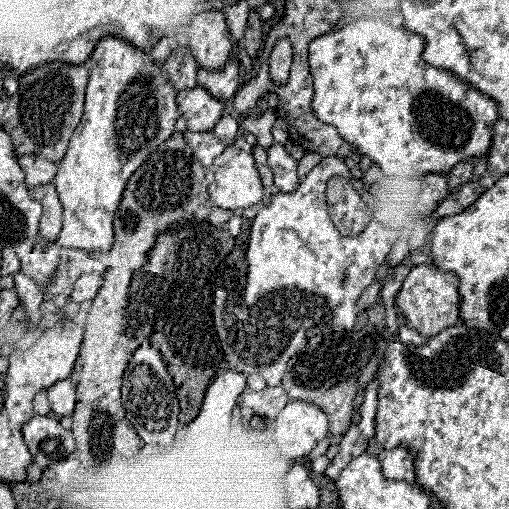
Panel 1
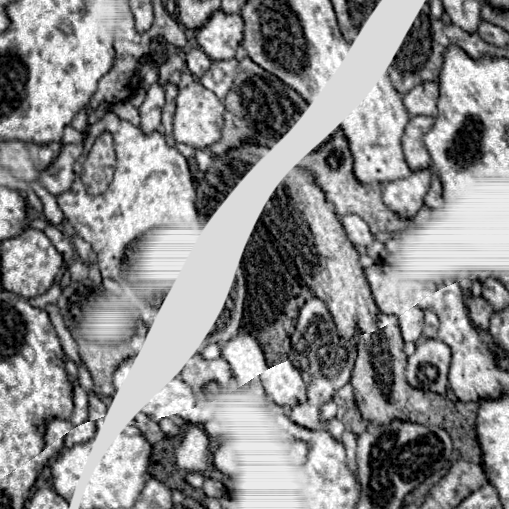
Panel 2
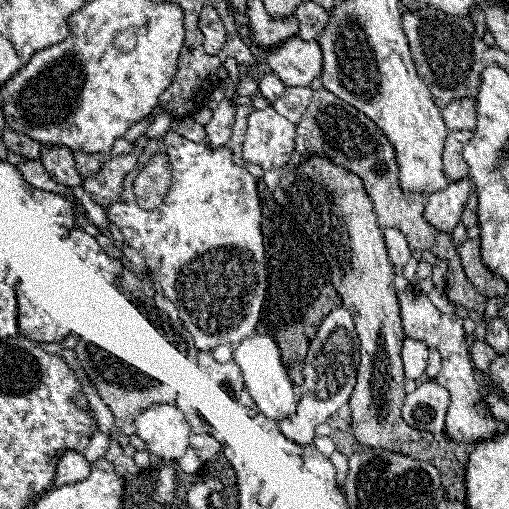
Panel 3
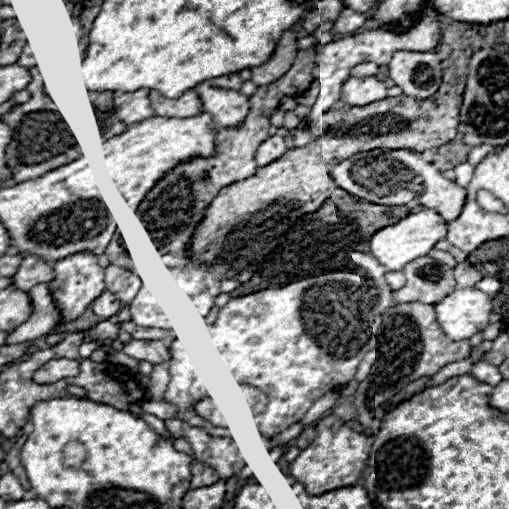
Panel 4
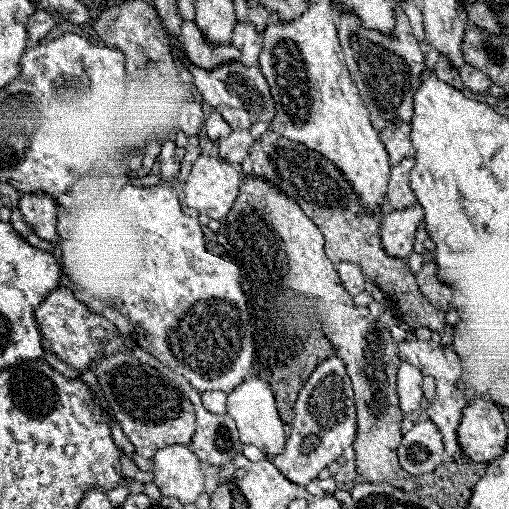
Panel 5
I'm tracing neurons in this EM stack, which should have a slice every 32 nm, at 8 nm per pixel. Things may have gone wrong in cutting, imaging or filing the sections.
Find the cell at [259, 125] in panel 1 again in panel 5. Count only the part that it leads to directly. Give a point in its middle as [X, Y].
[190, 116]

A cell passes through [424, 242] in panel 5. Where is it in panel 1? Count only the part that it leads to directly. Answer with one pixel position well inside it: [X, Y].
[10, 265]

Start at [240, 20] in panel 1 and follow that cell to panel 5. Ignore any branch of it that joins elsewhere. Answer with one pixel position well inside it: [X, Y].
[187, 6]

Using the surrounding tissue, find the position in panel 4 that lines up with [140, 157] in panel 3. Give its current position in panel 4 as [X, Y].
[190, 425]

